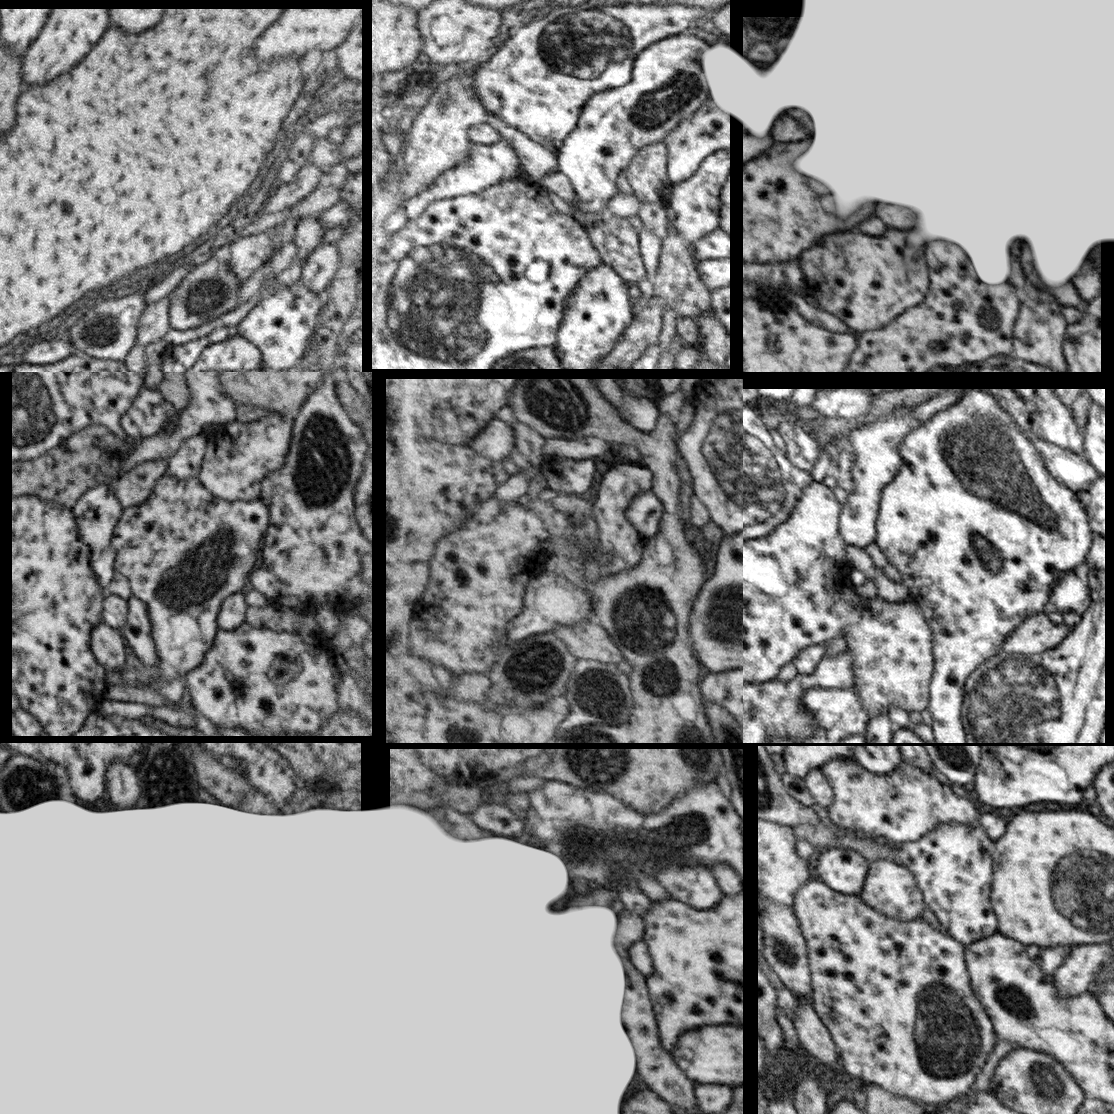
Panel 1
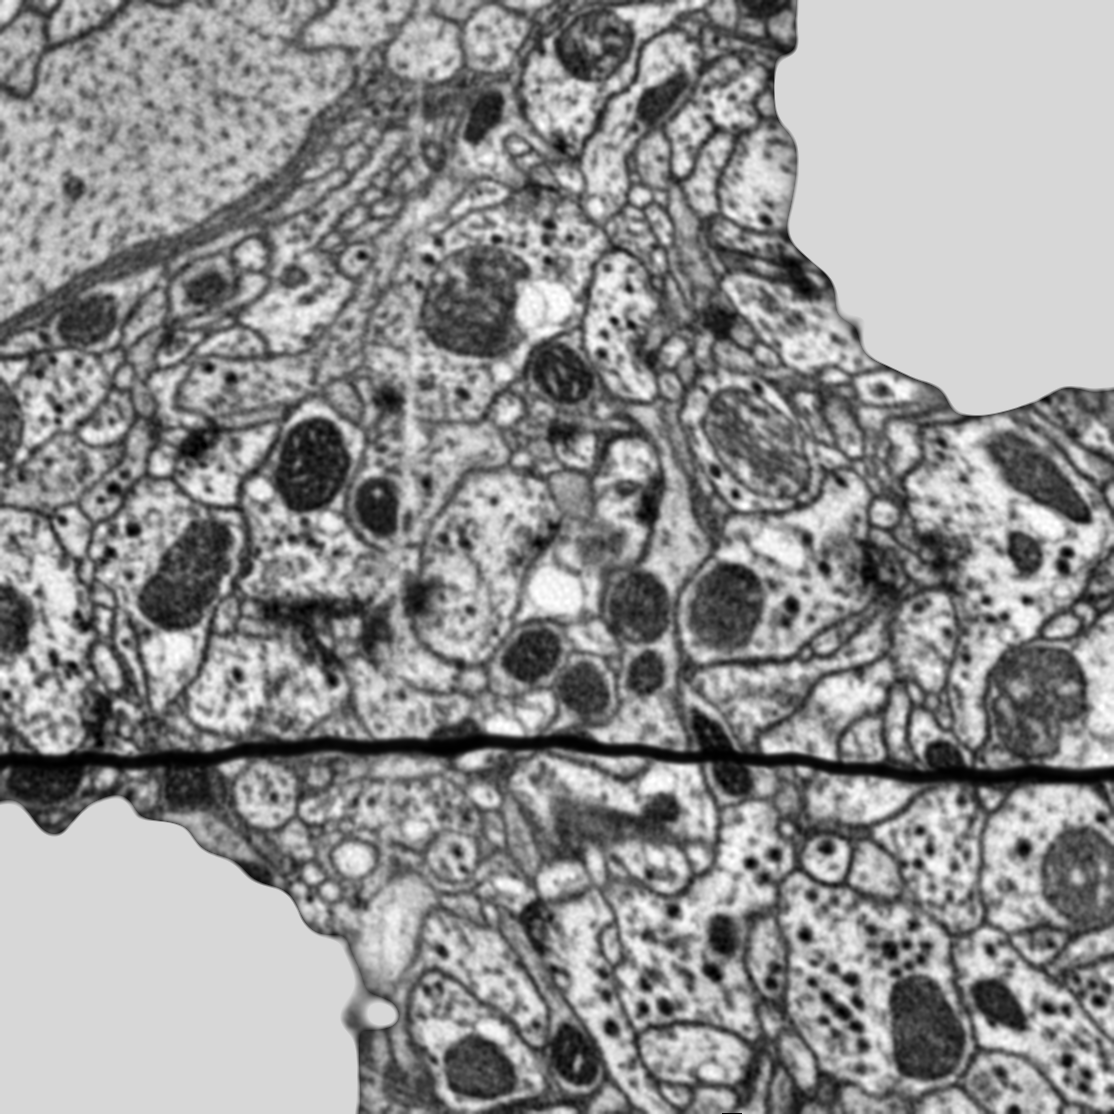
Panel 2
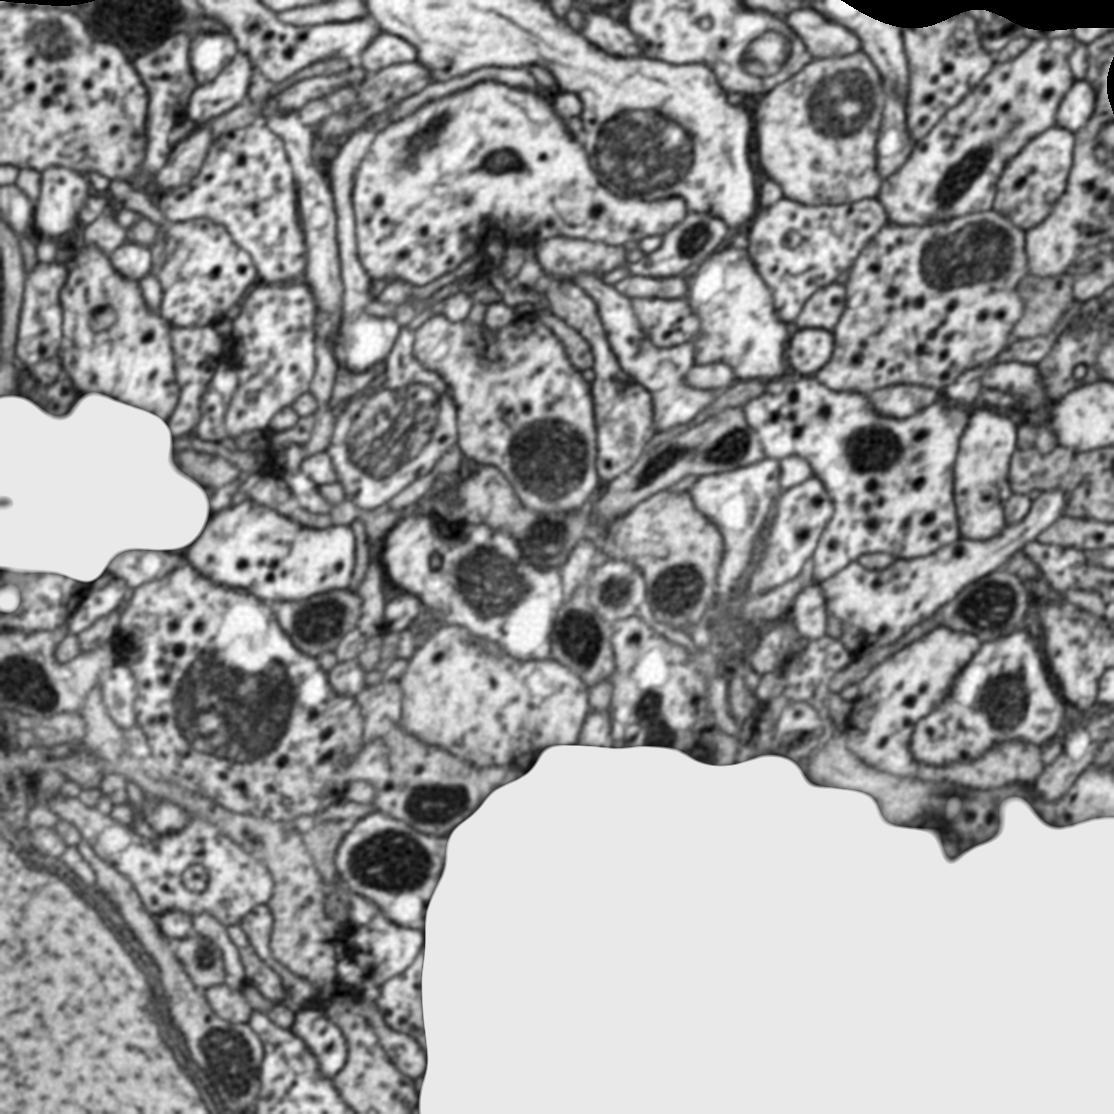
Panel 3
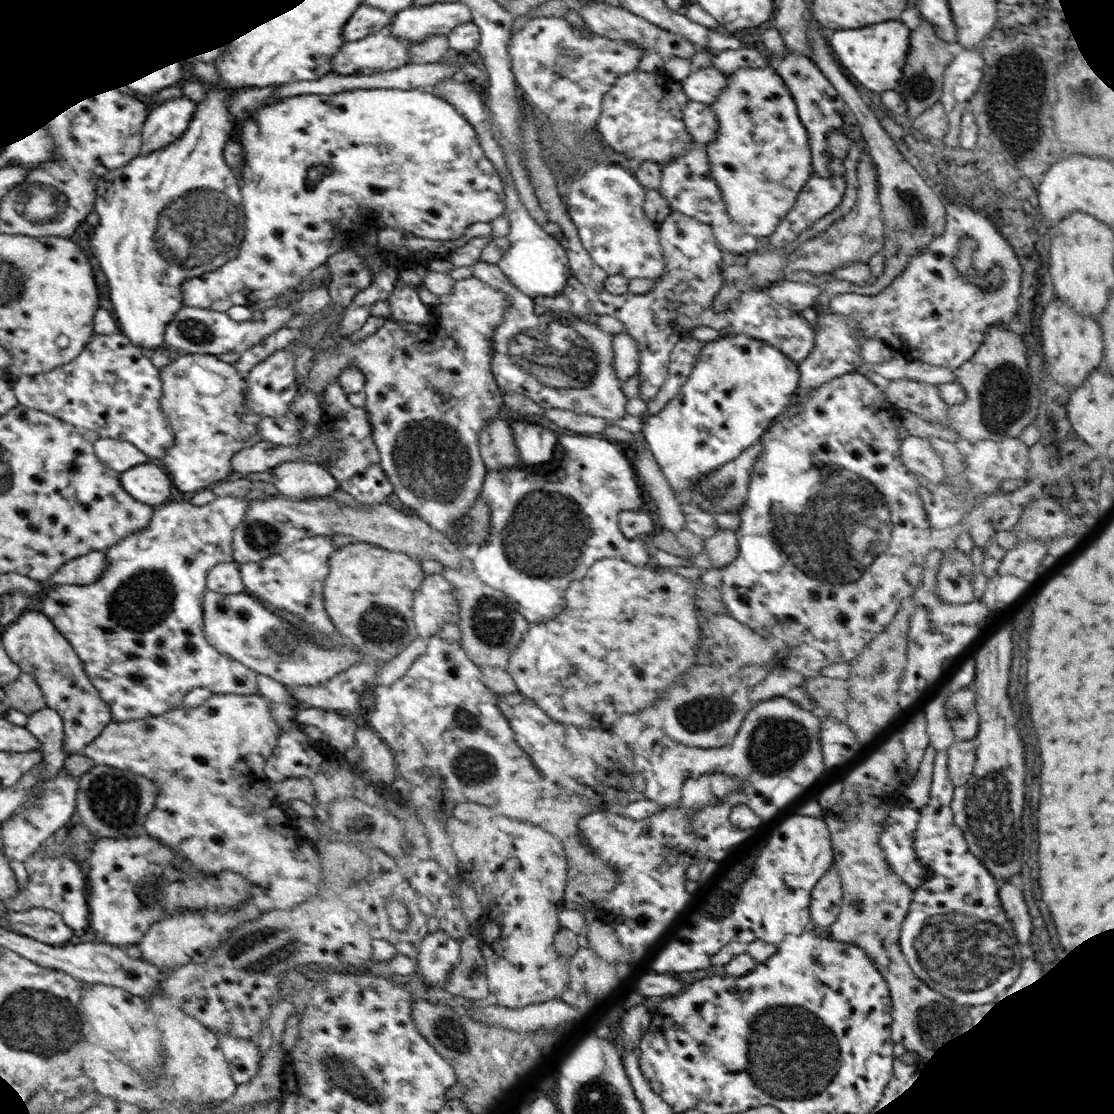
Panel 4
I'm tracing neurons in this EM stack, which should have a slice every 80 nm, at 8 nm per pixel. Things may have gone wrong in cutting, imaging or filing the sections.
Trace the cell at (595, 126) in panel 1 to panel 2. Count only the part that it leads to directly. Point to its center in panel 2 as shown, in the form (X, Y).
(668, 70)

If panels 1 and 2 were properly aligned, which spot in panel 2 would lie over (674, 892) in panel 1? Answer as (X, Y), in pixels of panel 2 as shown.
(645, 878)

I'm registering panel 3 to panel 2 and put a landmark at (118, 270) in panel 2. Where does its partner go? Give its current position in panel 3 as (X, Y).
(186, 1030)

